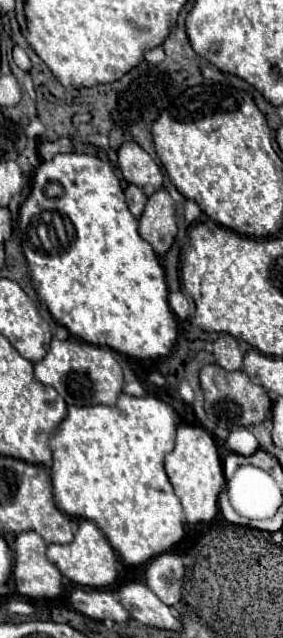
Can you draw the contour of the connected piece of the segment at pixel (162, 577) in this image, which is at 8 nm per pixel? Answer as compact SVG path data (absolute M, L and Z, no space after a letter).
M162 553L154 557L146 567L146 585L166 603L176 605L182 597L184 563L176 553Z

